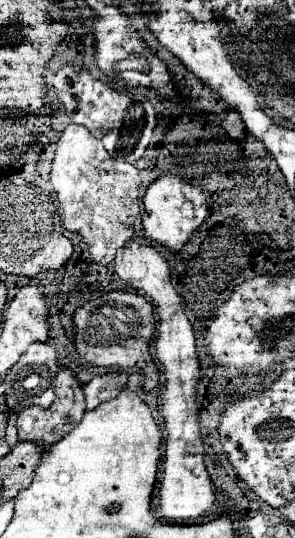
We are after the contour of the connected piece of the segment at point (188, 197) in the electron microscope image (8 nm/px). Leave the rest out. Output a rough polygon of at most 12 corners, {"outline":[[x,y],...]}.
{"outline":[[162,174],[144,194],[142,232],[180,250],[208,212],[204,190]]}

